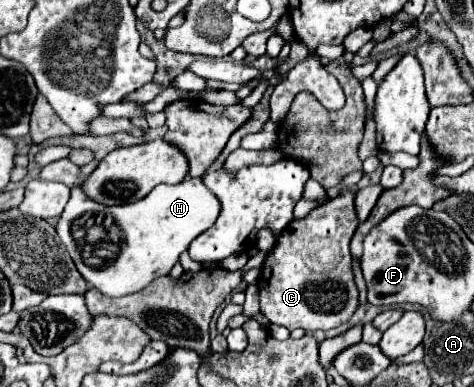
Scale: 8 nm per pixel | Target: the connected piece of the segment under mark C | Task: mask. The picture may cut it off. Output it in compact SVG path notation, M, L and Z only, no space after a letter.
M344 189L340 191L338 197L314 209L306 217L292 219L276 239L276 245L266 253L266 261L258 277L258 291L260 291L260 313L270 323L282 325L288 331L304 329L306 333L312 333L316 329L338 327L352 317L352 313L358 307L358 287L354 281L352 257L350 257L350 239L358 227L354 197L356 193L352 189Z

